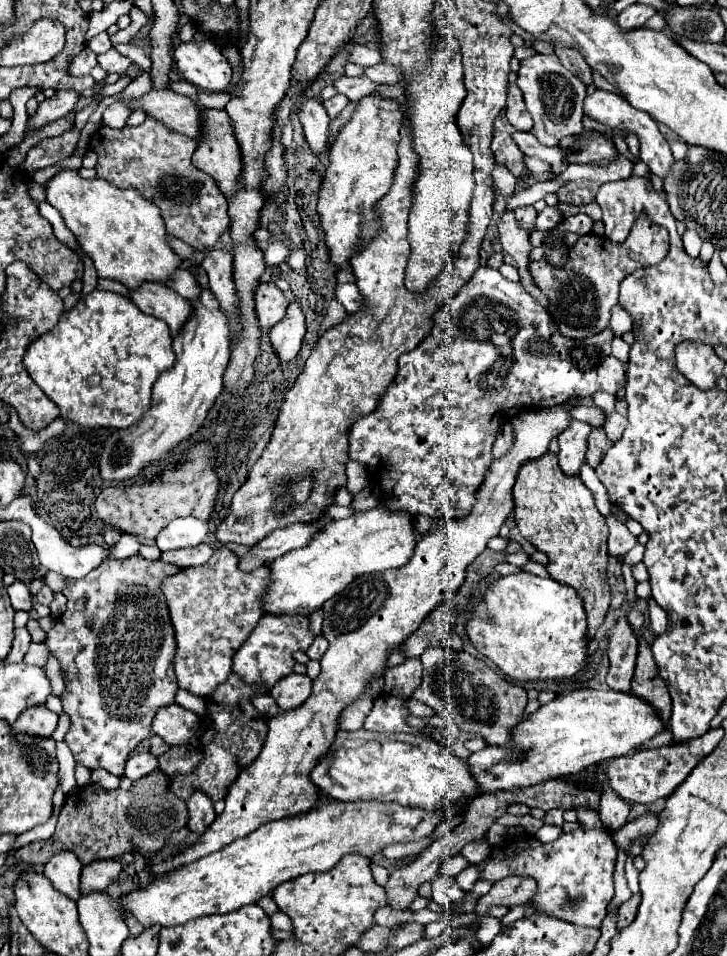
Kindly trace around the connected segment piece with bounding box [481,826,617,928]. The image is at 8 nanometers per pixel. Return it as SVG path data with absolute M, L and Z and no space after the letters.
M579 826L573 832L563 832L555 842L549 842L549 844L541 844L531 834L529 834L529 838L525 838L521 842L507 842L507 858L503 862L485 864L481 878L495 882L505 876L531 876L537 880L537 894L533 896L531 904L539 912L545 912L555 918L563 918L563 920L579 924L579 926L601 928L601 922L605 918L605 908L607 908L609 900L613 898L615 862L617 862L617 846L613 844L609 830L605 830L605 828L589 830L585 826Z

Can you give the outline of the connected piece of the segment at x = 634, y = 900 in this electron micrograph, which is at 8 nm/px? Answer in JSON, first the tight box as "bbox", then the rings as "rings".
{"bbox":[617,894,641,930],"rings":[[[633,894],[625,904],[621,904],[621,908],[619,908],[619,912],[617,912],[617,916],[619,916],[619,920],[617,920],[617,930],[627,928],[629,922],[637,916],[637,906],[639,906],[639,902],[641,902],[641,896],[639,896],[639,894]]]}

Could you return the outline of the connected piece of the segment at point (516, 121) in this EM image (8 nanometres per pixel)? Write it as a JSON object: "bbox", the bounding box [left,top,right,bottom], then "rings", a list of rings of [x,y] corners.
{"bbox":[507,82,533,130],"rings":[[[513,82],[509,84],[509,94],[507,94],[507,118],[509,122],[517,128],[517,130],[531,130],[533,126],[533,120],[531,120],[531,114],[527,112],[525,108],[525,102],[523,102],[523,92],[519,90],[519,86]]]}

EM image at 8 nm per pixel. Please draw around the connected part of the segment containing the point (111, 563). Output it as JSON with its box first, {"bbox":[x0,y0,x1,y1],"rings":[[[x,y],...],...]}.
{"bbox":[45,554,179,776],"rings":[[[135,554],[125,560],[109,558],[85,578],[67,580],[67,588],[63,590],[67,596],[67,610],[55,620],[45,642],[65,672],[65,692],[61,694],[61,702],[63,710],[71,716],[71,728],[65,734],[65,742],[71,748],[75,762],[89,770],[103,768],[115,776],[123,774],[127,758],[135,752],[139,742],[151,736],[155,712],[175,702],[179,686],[173,674],[173,654],[177,644],[159,584],[177,570],[179,566],[165,564],[163,560],[145,560]]]}

